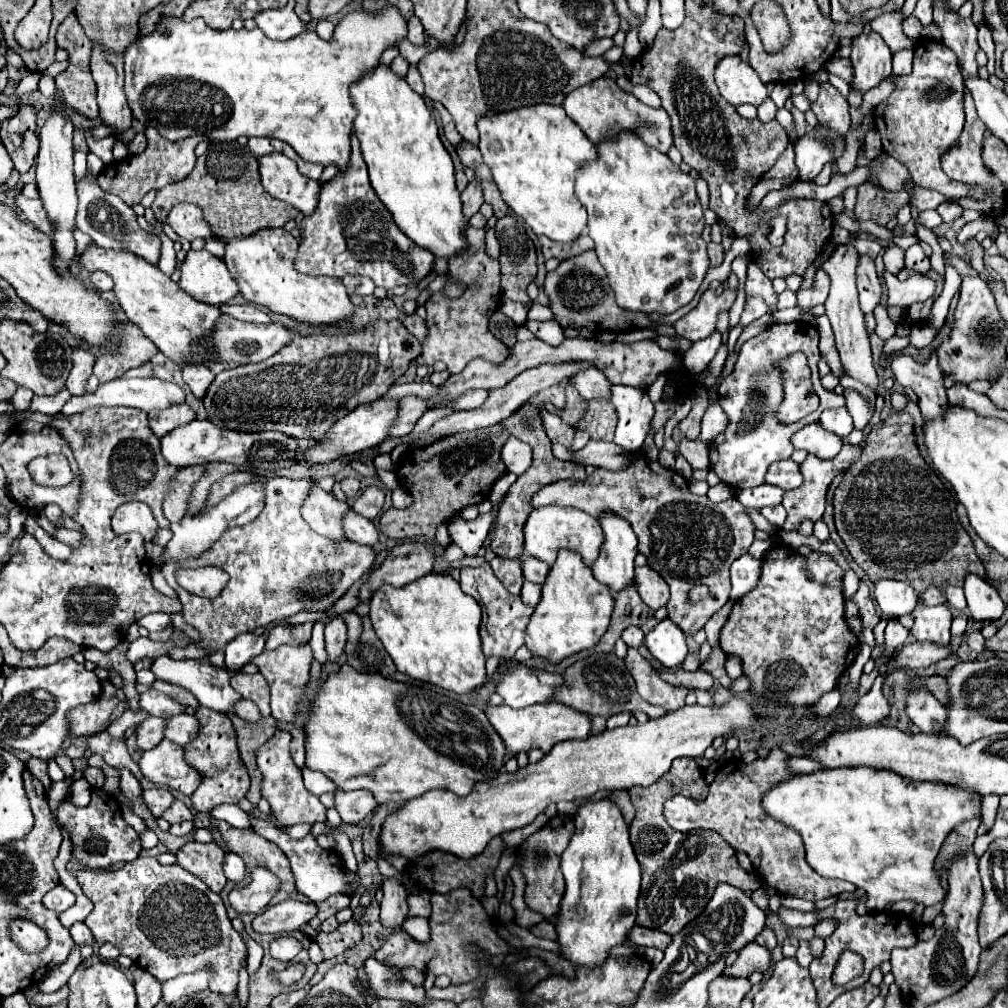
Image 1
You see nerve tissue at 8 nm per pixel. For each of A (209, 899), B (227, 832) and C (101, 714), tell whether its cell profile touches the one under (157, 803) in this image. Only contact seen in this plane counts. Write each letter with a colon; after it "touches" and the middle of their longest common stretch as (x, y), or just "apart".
A: apart
B: apart
C: apart

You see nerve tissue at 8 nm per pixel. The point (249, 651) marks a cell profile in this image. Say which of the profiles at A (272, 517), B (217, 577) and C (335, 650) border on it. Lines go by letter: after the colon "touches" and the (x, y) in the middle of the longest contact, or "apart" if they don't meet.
A: touches (234, 637)
B: apart
C: apart

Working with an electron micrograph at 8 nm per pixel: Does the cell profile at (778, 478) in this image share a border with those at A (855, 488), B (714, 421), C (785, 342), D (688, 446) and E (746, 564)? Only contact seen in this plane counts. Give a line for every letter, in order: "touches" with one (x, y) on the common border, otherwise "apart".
A: apart
B: apart
C: touches (770, 465)
D: apart
E: apart

